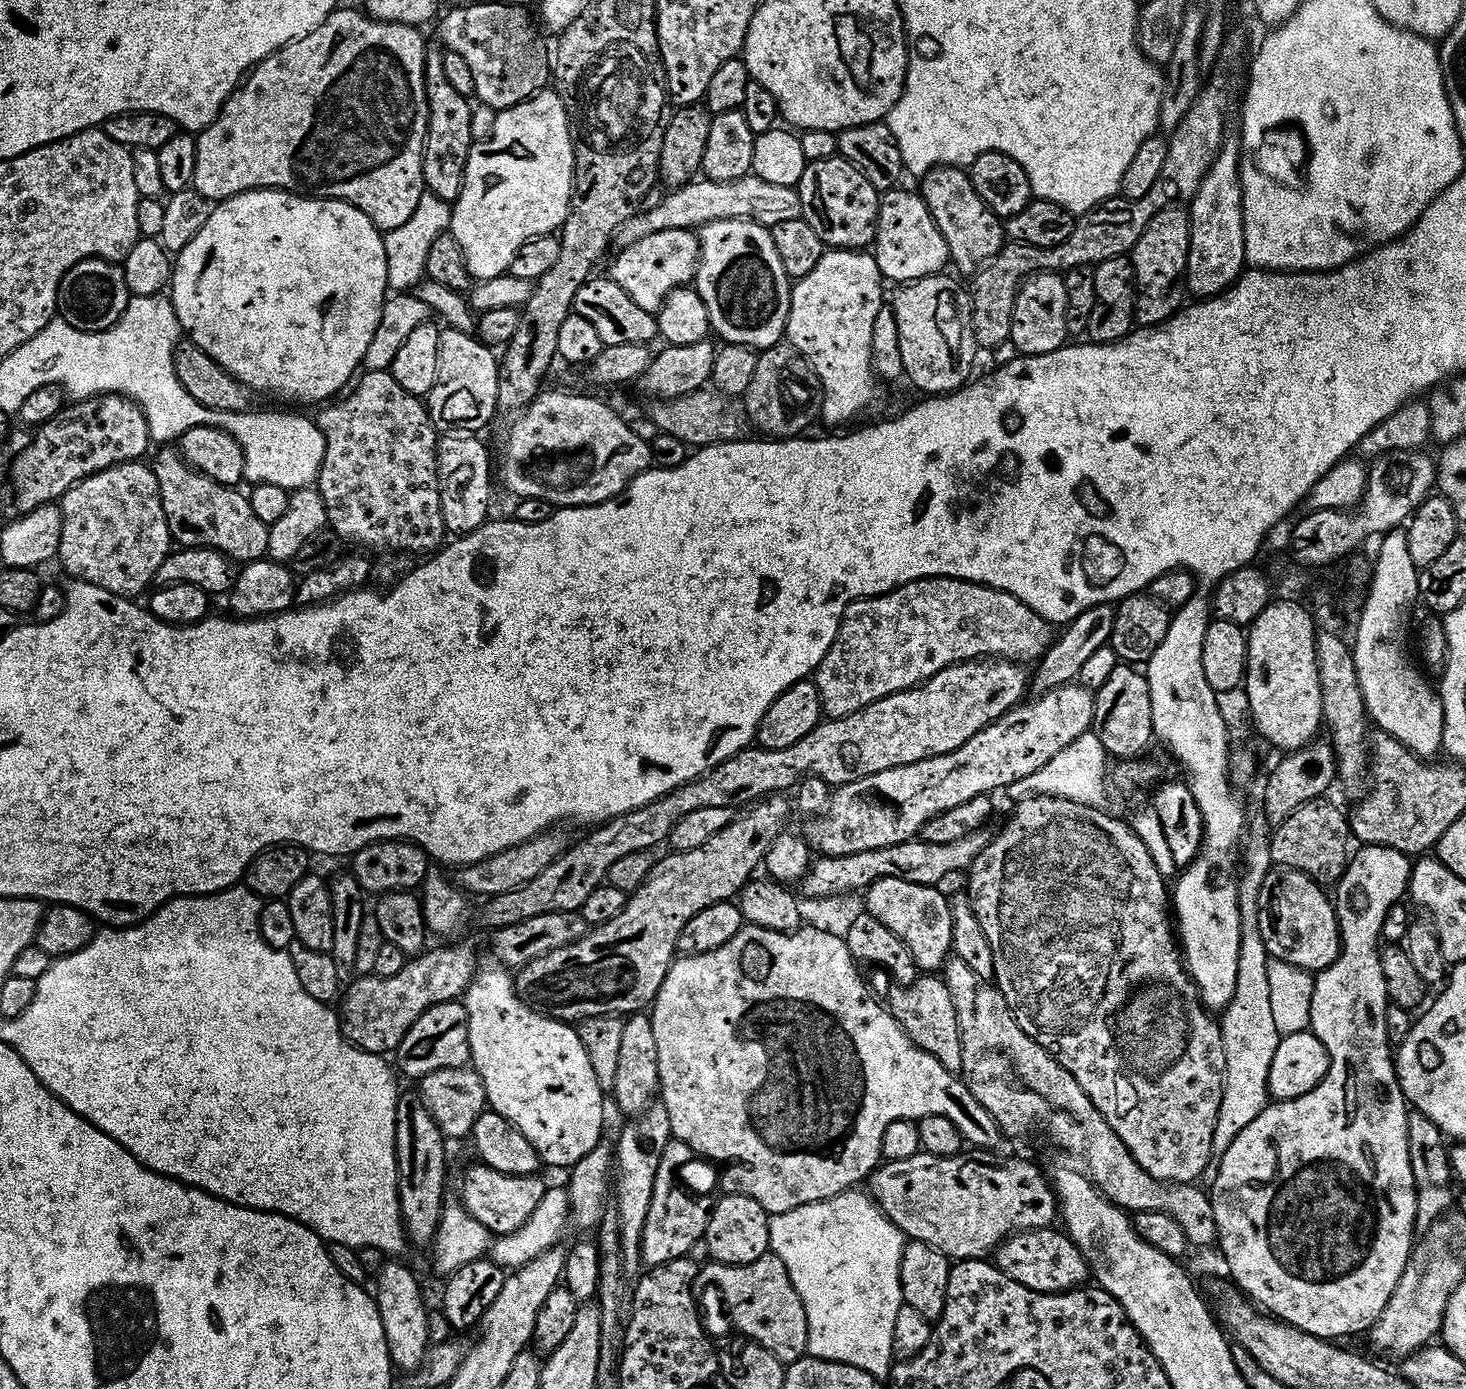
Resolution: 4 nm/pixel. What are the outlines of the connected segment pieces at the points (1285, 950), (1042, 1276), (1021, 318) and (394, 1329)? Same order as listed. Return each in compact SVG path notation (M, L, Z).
M1286 867L1272 870L1259 887L1260 925L1269 957L1309 974L1319 974L1334 966L1342 945L1336 905L1329 893L1306 873Z
M1049 1226L1030 1232L1018 1232L1005 1240L994 1253L994 1261L996 1260L1001 1274L1004 1275L1001 1277L1035 1292L1049 1294L1071 1292L1087 1285L1090 1280L1090 1269L1084 1255L1080 1253L1071 1236L1063 1231L1055 1232L1054 1229L1055 1227Z
M1036 272L1025 279L1017 296L1016 315L1013 322L1011 343L1016 343L1016 352L1025 356L1037 356L1038 354L1050 354L1054 350L1065 347L1069 343L1068 332L1068 286L1063 275L1056 272Z
M388 1262L380 1272L380 1293L375 1293L376 1305L382 1314L382 1326L386 1330L386 1342L392 1355L392 1363L397 1369L415 1373L428 1355L428 1312L424 1309L424 1296L416 1276L400 1262Z

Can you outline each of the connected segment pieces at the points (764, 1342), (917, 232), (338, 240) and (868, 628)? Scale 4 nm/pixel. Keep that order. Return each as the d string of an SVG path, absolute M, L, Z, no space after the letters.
M769 1254L753 1264L709 1263L708 1272L712 1280L720 1284L720 1292L732 1311L736 1328L751 1343L759 1344L767 1352L773 1352L781 1364L797 1364L808 1356L808 1323L802 1298L790 1282L790 1274L774 1254Z
M897 186L881 195L874 234L874 255L880 267L880 275L889 281L911 282L937 275L939 268L936 267L939 266L940 259L945 259L948 251L948 243L944 241L923 195L919 191L907 192L904 186Z
M283 190L243 192L241 196L217 203L214 214L210 214L210 222L206 222L200 233L175 257L170 283L170 299L187 339L213 359L222 370L232 368L232 373L236 372L236 375L231 379L240 376L237 385L241 380L248 380L248 384L252 384L251 388L276 392L276 396L284 396L284 400L320 401L320 396L328 398L328 392L335 392L340 396L336 388L344 392L353 383L370 350L370 342L374 342L374 334L382 322L386 307L384 295L389 295L389 292L384 237L371 217L344 200L309 198L304 194Z
M937 578L910 582L885 596L873 596L867 600L857 600L849 603L848 613L845 614L844 620L840 624L840 633L834 642L834 646L830 646L826 658L814 673L814 683L816 689L820 691L820 701L824 704L824 716L833 720L852 718L855 712L860 712L863 708L870 707L871 704L873 706L879 705L887 696L900 696L903 693L912 691L913 688L919 688L927 680L935 678L942 670L951 668L953 664L976 662L981 658L999 658L1004 662L1024 662L1020 660L1034 659L1036 656L1036 624L1038 625L1038 617L1034 614L1034 610L1030 610L1030 606L1026 606L1018 598L1009 596L1007 592L995 593L996 604L976 604L980 600L980 592L981 589L977 585L963 580Z

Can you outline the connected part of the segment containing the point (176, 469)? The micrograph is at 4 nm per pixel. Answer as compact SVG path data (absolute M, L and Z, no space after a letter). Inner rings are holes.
M178 462L167 472L164 468L155 469L160 487L160 496L164 500L164 513L168 515L168 525L173 541L184 546L213 548L238 565L248 576L254 562L265 559L269 550L269 525L263 524L254 514L251 499L208 476L199 476L188 464Z

